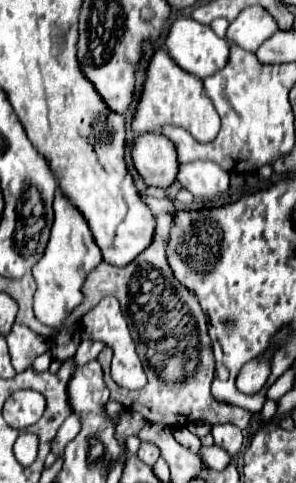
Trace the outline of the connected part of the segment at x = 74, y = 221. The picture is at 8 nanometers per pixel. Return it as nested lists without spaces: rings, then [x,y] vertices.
[[[58,188],[54,196],[54,224],[50,230],[50,240],[44,250],[44,256],[32,268],[32,274],[38,284],[38,290],[34,294],[34,314],[42,324],[60,330],[60,334],[52,340],[52,356],[62,362],[74,356],[76,346],[80,342],[78,326],[66,328],[62,322],[82,302],[82,282],[86,274],[92,272],[100,262],[102,254],[90,234],[90,228],[86,226],[86,218],[82,218],[82,212],[78,212],[78,208],[74,208],[72,202]]]

